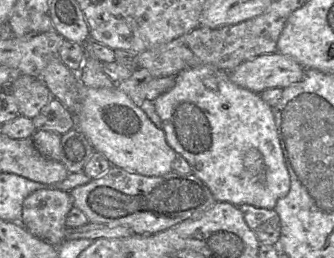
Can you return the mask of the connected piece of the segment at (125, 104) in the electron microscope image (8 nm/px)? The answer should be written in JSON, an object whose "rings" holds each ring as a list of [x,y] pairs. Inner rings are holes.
{"rings":[[[79,83],[81,110],[75,116],[75,127],[88,139],[96,152],[101,153],[112,166],[143,176],[163,176],[172,170],[172,164],[178,155],[167,143],[164,131],[158,128],[132,99],[116,88],[91,88]]]}

